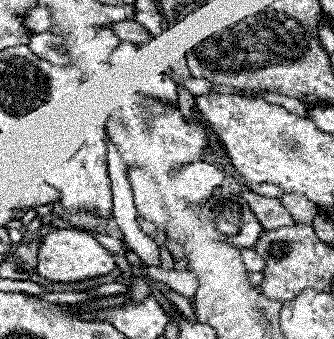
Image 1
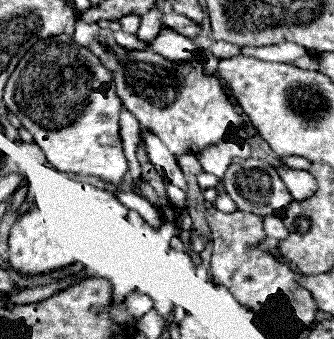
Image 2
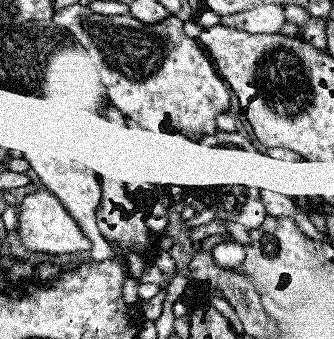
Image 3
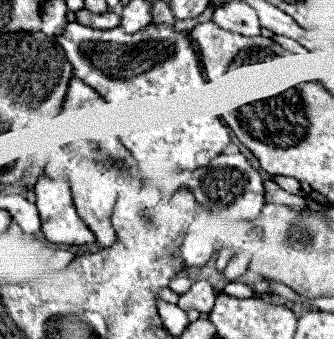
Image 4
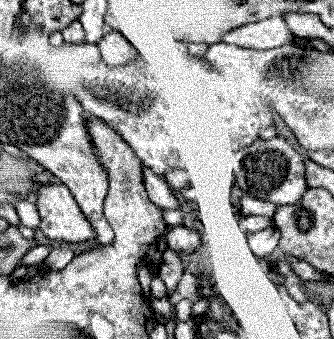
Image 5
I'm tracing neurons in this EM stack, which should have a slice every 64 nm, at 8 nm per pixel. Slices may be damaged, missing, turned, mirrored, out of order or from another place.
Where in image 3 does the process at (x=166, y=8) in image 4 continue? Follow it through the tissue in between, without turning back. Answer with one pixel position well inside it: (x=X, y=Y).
(x=171, y=2)

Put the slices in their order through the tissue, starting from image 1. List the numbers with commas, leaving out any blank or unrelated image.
1, 2, 3, 5, 4

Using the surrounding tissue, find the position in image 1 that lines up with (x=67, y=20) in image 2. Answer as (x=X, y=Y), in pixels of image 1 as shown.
(x=27, y=34)

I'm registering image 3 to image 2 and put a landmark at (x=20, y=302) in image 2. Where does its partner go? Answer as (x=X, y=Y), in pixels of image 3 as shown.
(x=39, y=292)

